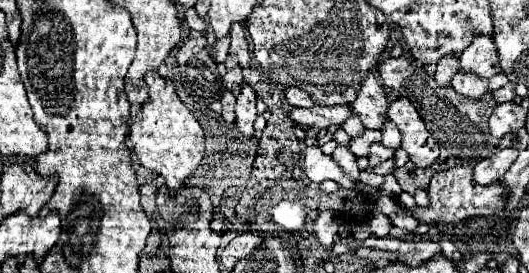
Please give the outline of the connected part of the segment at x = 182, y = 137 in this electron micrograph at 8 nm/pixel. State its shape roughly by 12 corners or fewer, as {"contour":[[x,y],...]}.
{"contour":[[148,71],[130,127],[138,161],[176,193],[204,157],[204,129]]}

